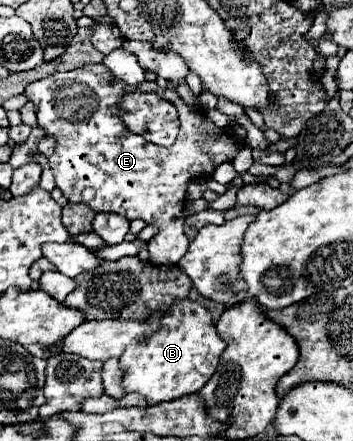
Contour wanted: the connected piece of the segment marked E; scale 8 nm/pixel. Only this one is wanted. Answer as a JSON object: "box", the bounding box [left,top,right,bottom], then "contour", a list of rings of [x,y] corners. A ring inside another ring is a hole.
{"box":[25,63,243,265],"contour":[[[103,63],[55,73],[27,85],[25,89],[25,95],[37,109],[39,127],[45,131],[45,137],[55,137],[55,153],[49,157],[49,167],[55,175],[57,187],[71,203],[85,203],[95,213],[119,213],[127,219],[143,219],[149,225],[157,225],[159,233],[149,241],[149,261],[155,265],[175,265],[189,249],[189,239],[183,233],[183,209],[189,181],[197,177],[211,179],[221,163],[233,161],[243,149],[243,141],[237,141],[227,129],[219,129],[205,113],[201,113],[201,107],[189,107],[177,93],[175,96],[173,94],[171,91],[161,91],[156,82],[145,81],[137,86],[127,85],[123,81],[115,83],[113,73]],[[133,91],[155,93],[166,99],[175,97],[181,119],[181,131],[175,145],[159,147],[149,141],[139,141],[139,135],[133,135],[123,127],[117,103],[125,93]]]}

